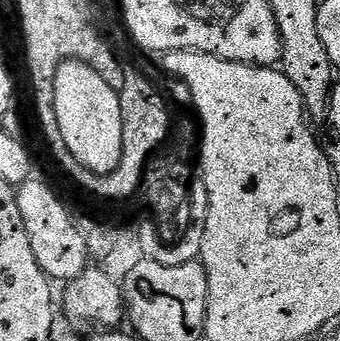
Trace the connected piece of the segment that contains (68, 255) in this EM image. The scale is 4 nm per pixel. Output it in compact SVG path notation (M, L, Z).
M29 178L17 187L16 201L18 202L19 214L22 216L23 228L30 239L31 250L34 251L34 258L38 262L39 268L46 273L50 280L67 282L80 276L86 270L90 260L88 243L83 234L76 230L73 215L69 215L59 198L44 183L36 179Z

